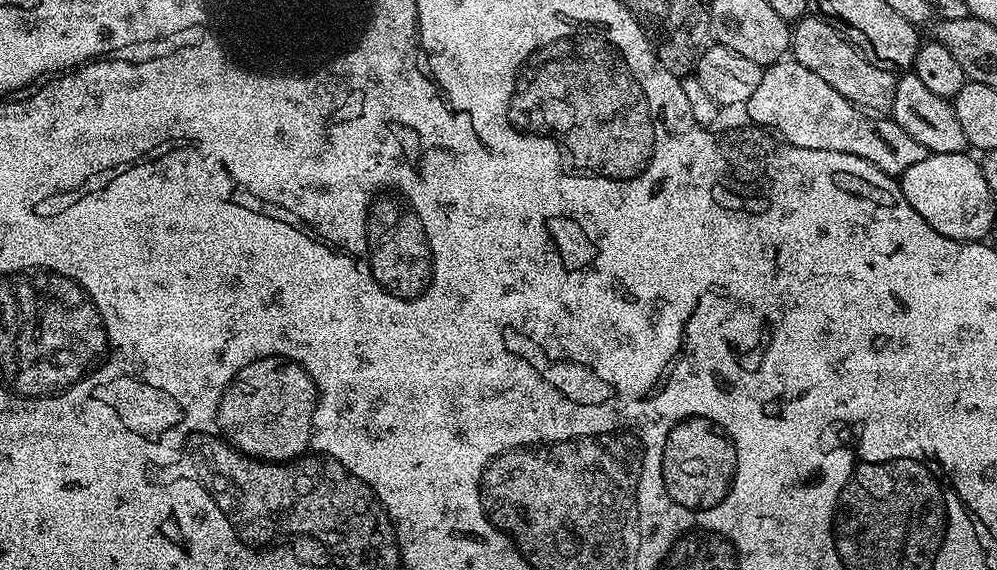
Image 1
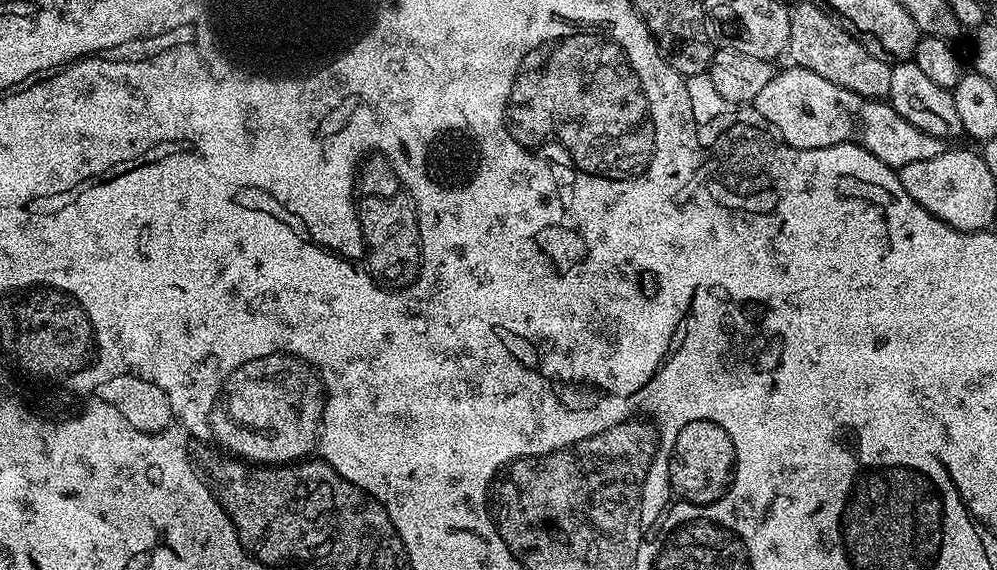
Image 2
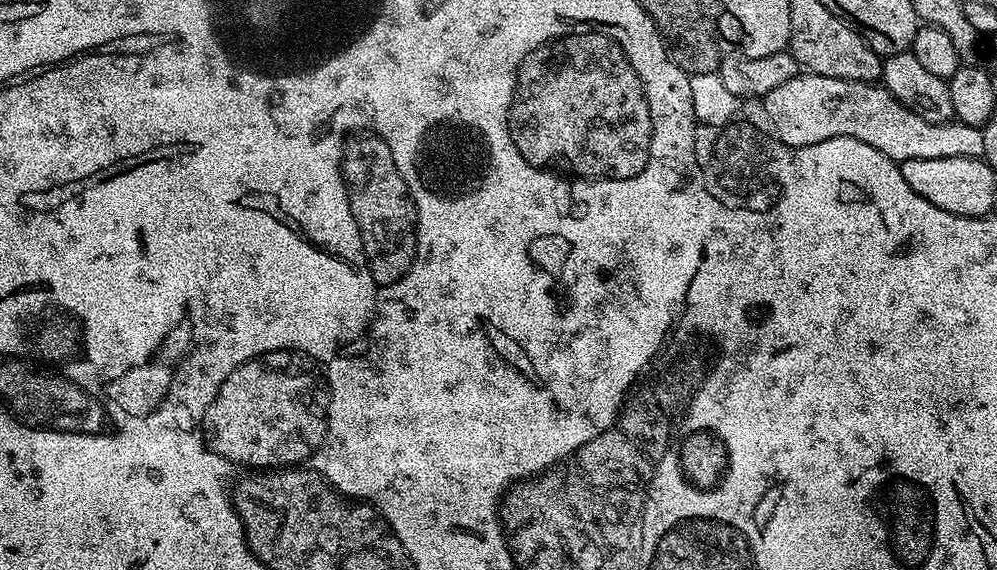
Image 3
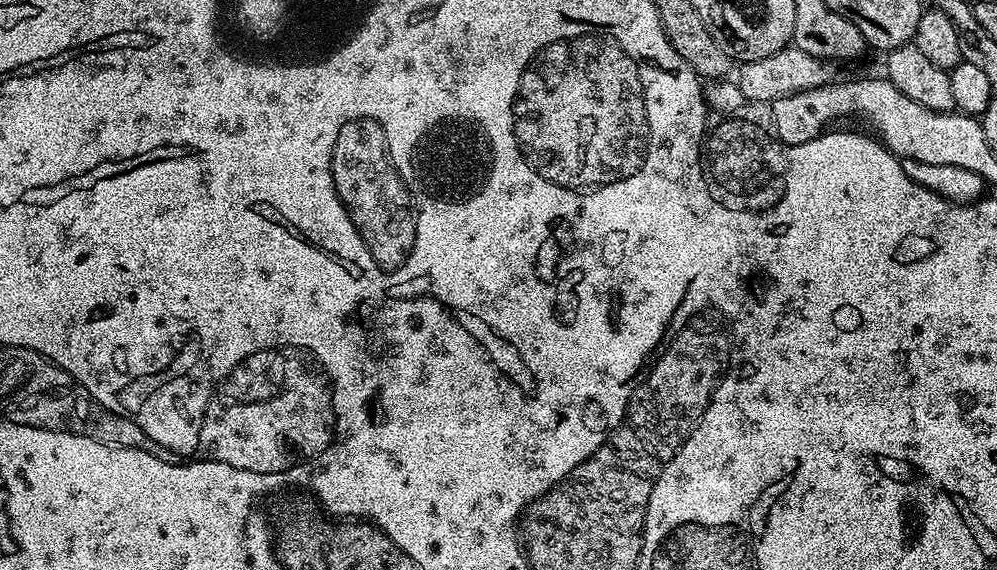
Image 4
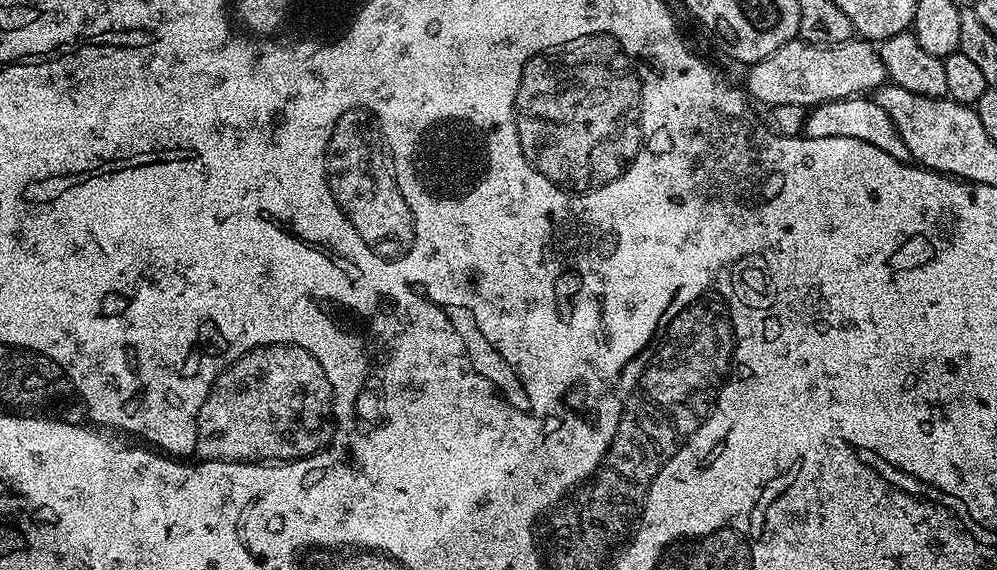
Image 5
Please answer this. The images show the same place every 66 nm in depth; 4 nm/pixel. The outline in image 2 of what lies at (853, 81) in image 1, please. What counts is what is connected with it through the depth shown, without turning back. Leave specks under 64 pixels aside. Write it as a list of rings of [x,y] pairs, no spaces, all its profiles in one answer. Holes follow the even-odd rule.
[[[810,2],[792,4],[790,18],[790,42],[787,55],[792,56],[791,63],[797,68],[814,70],[834,86],[842,86],[842,90],[850,90],[864,100],[884,100],[890,94],[890,74],[892,64],[882,58],[874,58],[866,46],[859,44],[853,36],[836,20],[830,19],[818,6]]]

